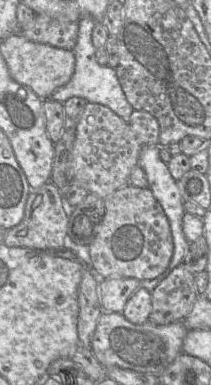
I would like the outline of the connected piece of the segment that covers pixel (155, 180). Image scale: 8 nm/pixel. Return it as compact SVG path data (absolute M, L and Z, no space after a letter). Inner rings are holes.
M159 145L144 147L139 156L139 165L142 167L143 171L146 174L148 187L151 189L153 196L162 206L164 213L168 218L174 248L171 261L166 271L154 279L141 281L140 287L143 287L150 292L152 292L174 268L176 268L180 263L182 263L182 260L188 250L189 245L189 242L187 241L182 230L183 216L186 213L184 209L184 201L182 200L177 181L170 174L167 164L163 162L160 158L159 149Z

